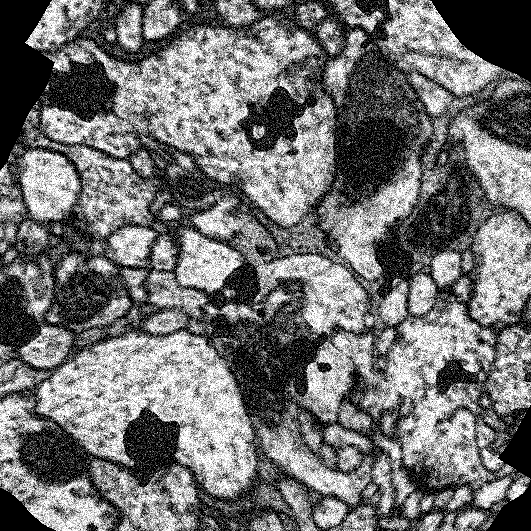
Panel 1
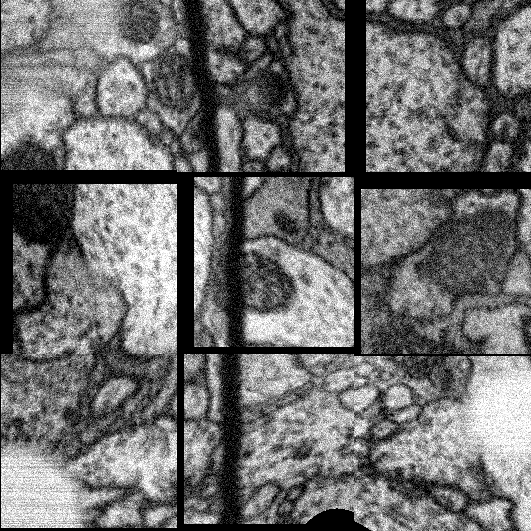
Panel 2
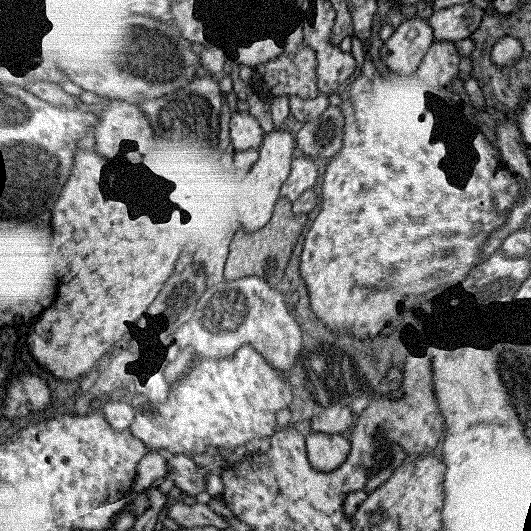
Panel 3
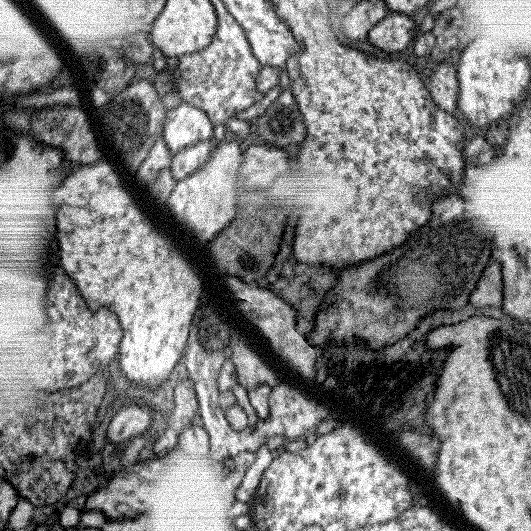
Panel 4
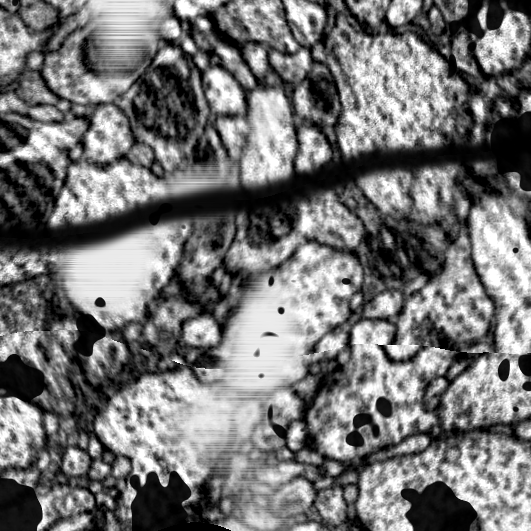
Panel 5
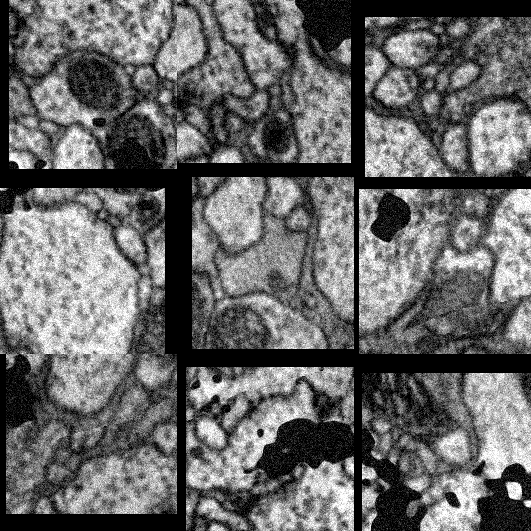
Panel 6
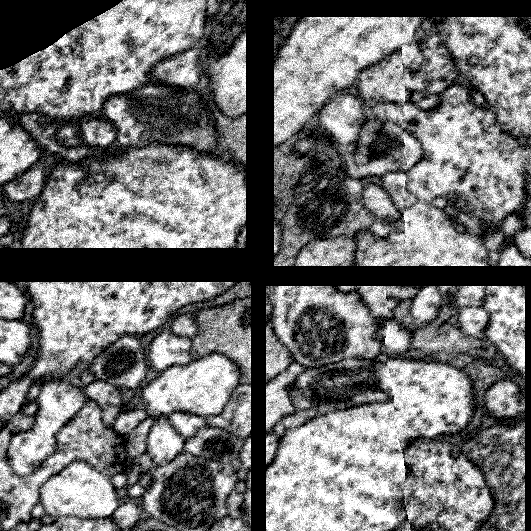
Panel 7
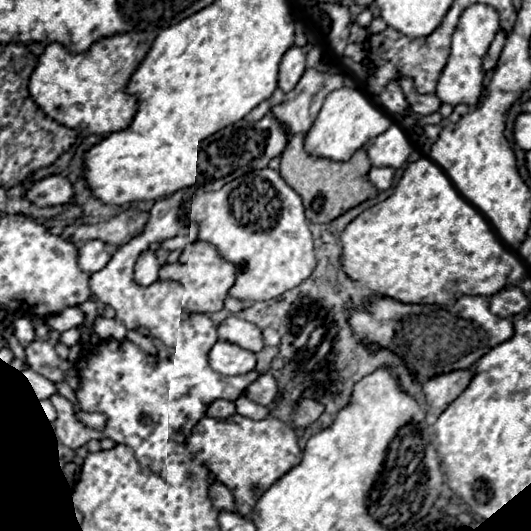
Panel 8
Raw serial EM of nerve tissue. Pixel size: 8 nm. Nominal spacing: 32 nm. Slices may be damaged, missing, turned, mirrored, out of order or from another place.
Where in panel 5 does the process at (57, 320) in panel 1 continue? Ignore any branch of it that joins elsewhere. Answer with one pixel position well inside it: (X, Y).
(167, 105)

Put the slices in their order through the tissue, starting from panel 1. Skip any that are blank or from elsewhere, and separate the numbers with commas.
1, 4, 2, 8, 6, 7, 3, 5

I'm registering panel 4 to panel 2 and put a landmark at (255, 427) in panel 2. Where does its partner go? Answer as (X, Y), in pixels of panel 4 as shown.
(301, 461)

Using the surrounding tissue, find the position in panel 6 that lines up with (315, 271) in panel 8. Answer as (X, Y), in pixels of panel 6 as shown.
(328, 335)

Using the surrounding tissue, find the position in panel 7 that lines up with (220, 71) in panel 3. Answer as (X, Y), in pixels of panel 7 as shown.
(133, 502)

